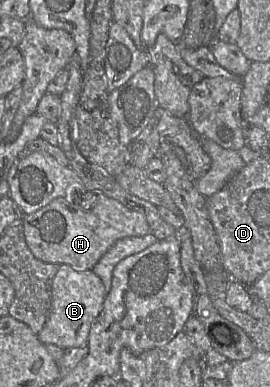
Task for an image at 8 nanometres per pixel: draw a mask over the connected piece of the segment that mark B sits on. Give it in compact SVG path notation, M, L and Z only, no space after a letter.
M69 265L59 266L52 282L52 305L47 321L38 334L44 344L63 349L86 347L93 323L100 315L107 297L105 286L93 270L79 271Z

